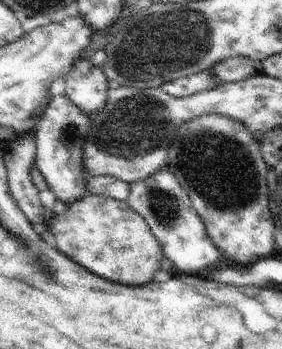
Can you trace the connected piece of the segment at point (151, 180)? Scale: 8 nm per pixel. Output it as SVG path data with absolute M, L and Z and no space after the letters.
M168 167L132 184L114 176L91 176L87 181L87 191L92 195L100 194L117 200L127 200L128 205L146 220L153 236L161 245L163 255L174 263L178 271L186 275L194 275L202 269L216 267L216 263L220 263L220 257L224 257L208 235L206 226L193 208L190 197Z

